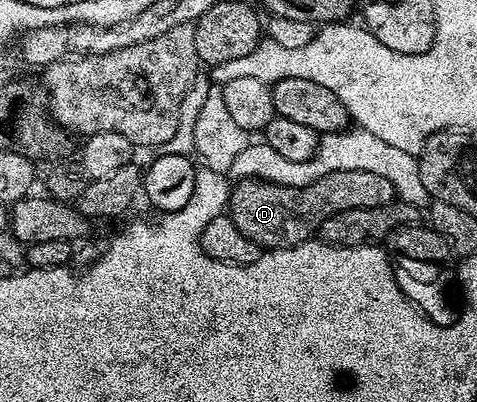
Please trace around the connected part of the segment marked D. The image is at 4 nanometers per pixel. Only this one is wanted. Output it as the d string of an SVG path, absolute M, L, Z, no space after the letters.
M346 166L342 171L326 170L325 175L319 177L319 181L302 187L284 187L274 183L262 183L255 179L238 182L228 196L227 214L235 221L239 233L243 233L243 237L255 241L262 248L272 249L294 247L300 243L306 243L308 239L314 238L320 232L323 221L327 221L327 217L331 217L335 213L343 213L347 209L371 209L392 203L394 199L395 192L391 181L387 181L387 177L367 173L367 169L351 169Z

